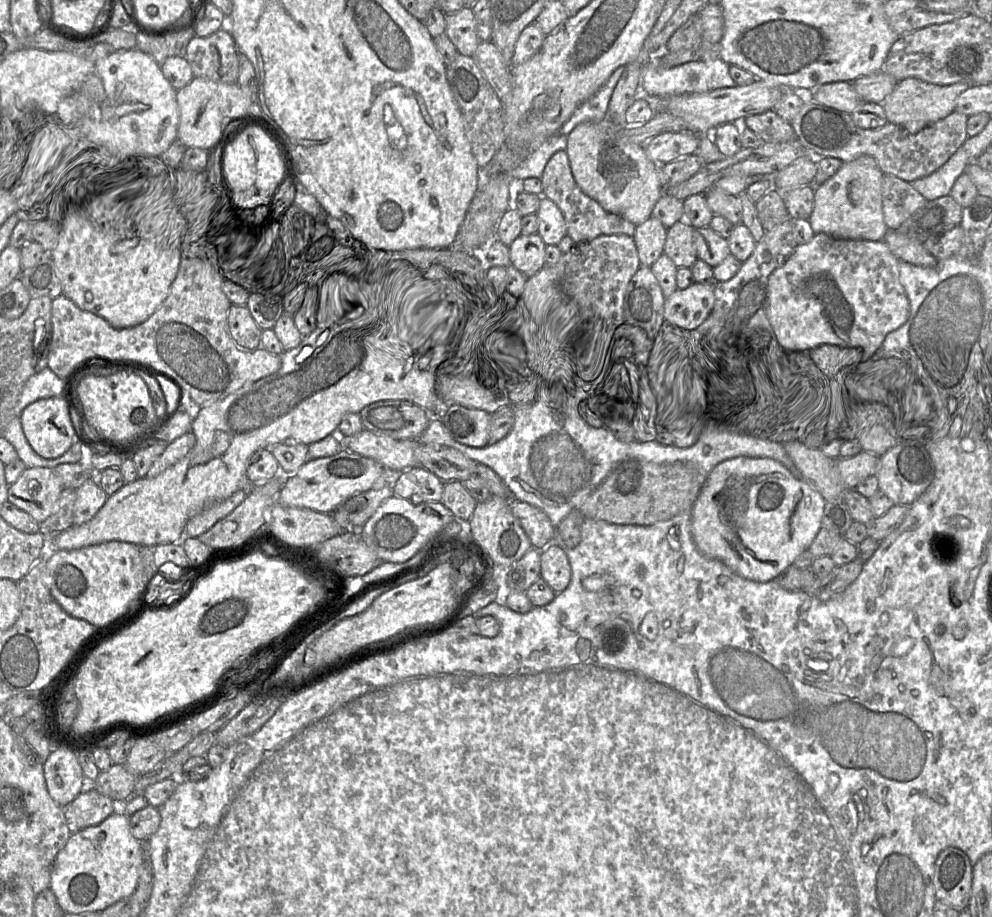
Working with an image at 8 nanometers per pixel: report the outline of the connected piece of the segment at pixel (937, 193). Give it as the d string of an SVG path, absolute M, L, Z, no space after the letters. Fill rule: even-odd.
M960 146L951 158L928 176L918 178L911 183L912 187L927 201L949 195L956 179L964 173L972 162L964 146Z

